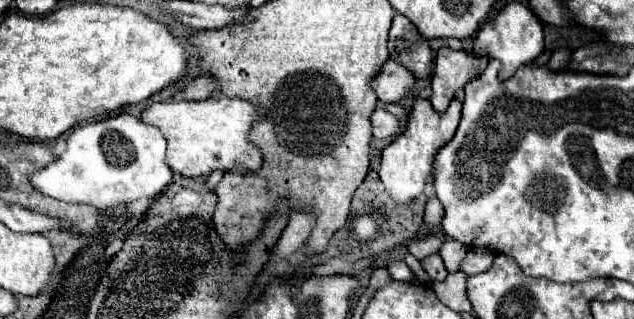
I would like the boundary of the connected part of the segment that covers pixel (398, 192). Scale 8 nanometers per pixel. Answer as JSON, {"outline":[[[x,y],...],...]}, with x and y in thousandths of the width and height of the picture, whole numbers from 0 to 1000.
{"outline":[[[666,301],[653,307],[650,345],[640,364],[644,382],[637,414],[603,470],[599,564],[606,571],[612,608],[621,621],[625,639],[644,639],[669,602],[675,564],[681,558],[685,483],[691,476],[694,458],[700,458],[716,426],[726,382],[726,345],[729,345],[729,320],[722,307],[716,307],[716,320],[710,320],[707,345],[697,357],[691,357],[681,339],[675,307]]]}

